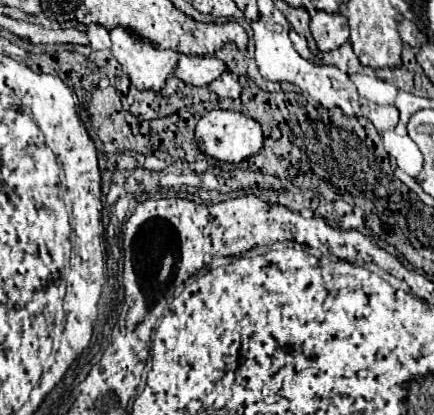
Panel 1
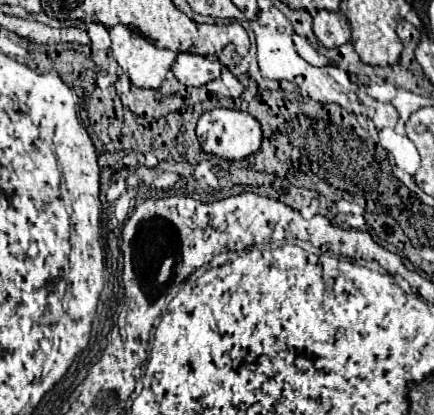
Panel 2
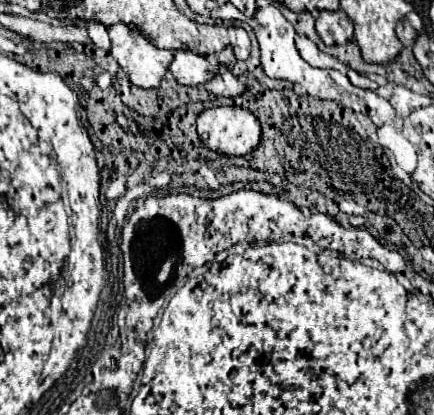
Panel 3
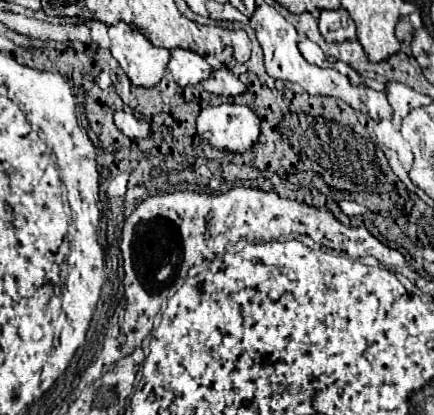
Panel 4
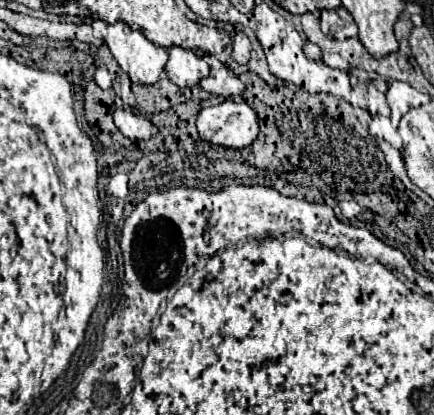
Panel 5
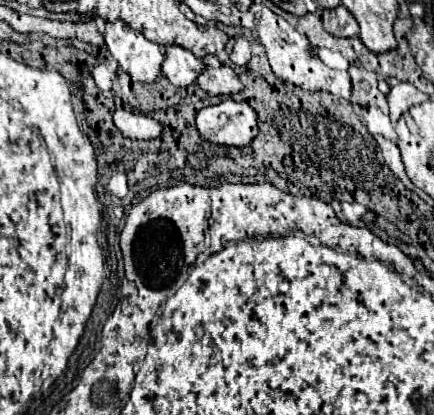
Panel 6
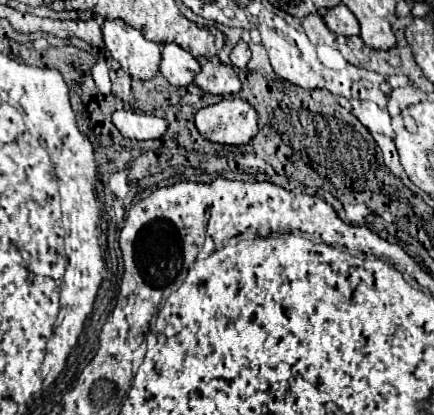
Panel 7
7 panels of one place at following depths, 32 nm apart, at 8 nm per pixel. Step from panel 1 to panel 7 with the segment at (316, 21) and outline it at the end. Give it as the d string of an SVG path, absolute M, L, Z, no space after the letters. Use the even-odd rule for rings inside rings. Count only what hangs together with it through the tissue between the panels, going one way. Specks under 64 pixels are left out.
M338 4L336 8L328 8L324 20L326 20L326 26L336 34L342 34L342 36L360 34L360 24L356 16L344 4Z

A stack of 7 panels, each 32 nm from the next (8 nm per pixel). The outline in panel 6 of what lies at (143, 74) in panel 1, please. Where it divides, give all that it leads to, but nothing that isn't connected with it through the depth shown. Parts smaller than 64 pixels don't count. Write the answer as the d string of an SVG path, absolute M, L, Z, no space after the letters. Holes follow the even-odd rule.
M106 22L104 40L110 54L134 82L152 82L162 72L160 64L164 62L164 48L146 40L142 32L132 30L126 22Z

